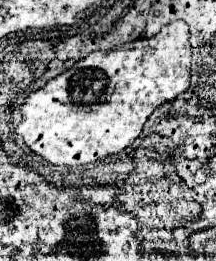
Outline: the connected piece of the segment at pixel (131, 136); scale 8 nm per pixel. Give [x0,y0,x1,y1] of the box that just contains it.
[16,21,192,167]

